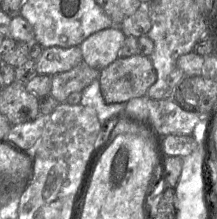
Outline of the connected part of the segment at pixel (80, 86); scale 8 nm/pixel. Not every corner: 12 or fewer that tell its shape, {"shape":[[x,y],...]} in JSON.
{"shape":[[85,61],[52,76],[51,95],[64,103],[100,70]]}

